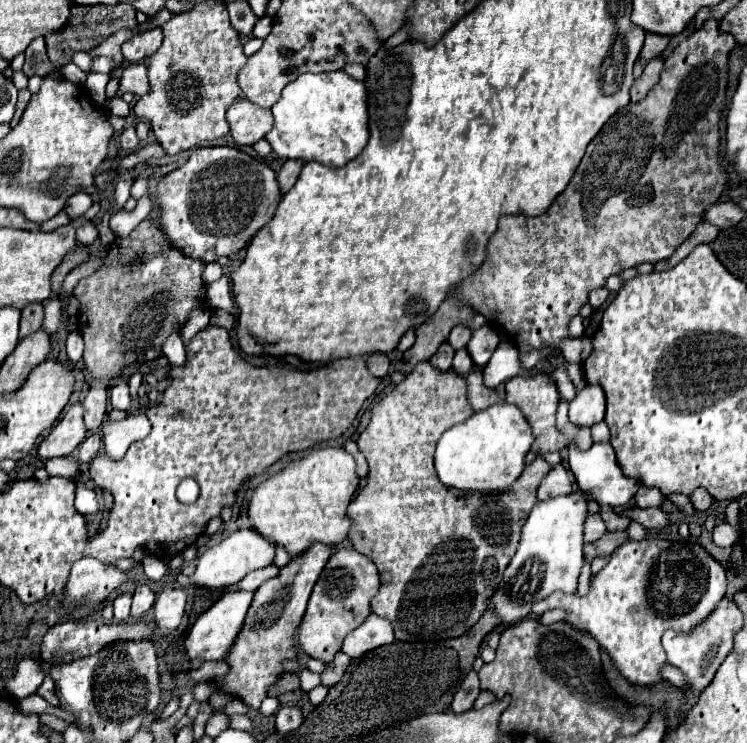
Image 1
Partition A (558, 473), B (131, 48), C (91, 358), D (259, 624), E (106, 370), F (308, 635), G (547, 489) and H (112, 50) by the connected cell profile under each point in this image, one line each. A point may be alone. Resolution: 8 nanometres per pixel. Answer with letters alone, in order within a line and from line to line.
A G
B
C E
D
F
H

